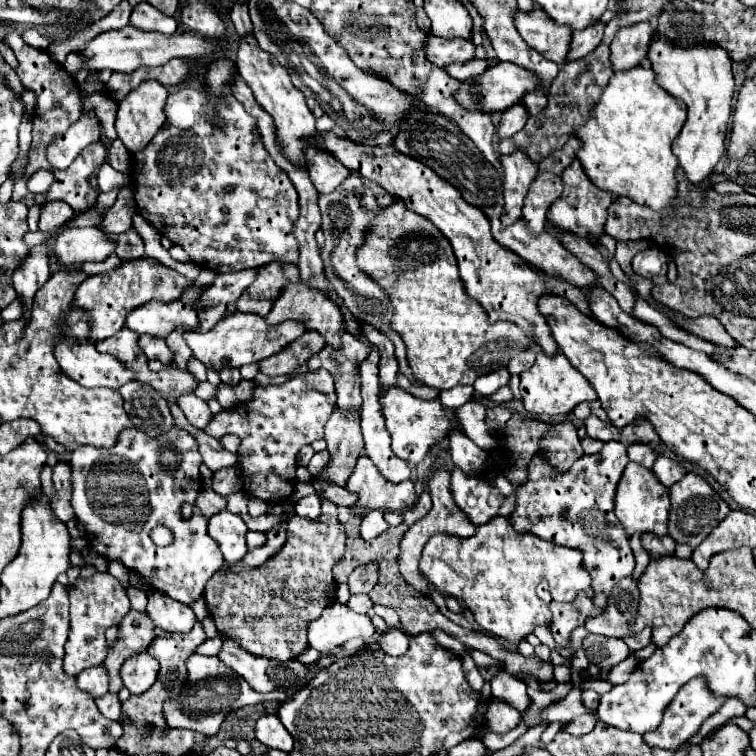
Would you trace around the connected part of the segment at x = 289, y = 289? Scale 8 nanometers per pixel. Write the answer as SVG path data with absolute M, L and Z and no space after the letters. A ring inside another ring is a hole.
M302 280L296 282L296 284L288 284L282 290L282 296L274 302L274 308L270 310L270 314L266 316L266 322L270 326L276 326L276 324L286 322L286 320L302 322L306 330L322 334L324 340L326 340L326 346L340 348L340 334L342 334L342 314L340 314L340 308L332 300L328 300L324 294L320 294L316 290L310 290Z

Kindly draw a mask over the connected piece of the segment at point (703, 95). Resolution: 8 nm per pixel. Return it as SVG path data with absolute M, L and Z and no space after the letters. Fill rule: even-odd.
M654 36L648 50L648 60L652 70L656 72L658 84L680 98L688 106L688 118L684 130L678 134L672 144L672 152L678 158L678 166L684 170L688 182L702 184L722 158L726 150L726 128L732 114L732 96L734 96L734 78L732 78L732 62L724 48L720 46L694 46L680 48L666 38Z

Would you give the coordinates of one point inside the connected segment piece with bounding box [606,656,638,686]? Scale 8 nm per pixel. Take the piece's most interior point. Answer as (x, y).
(618, 674)

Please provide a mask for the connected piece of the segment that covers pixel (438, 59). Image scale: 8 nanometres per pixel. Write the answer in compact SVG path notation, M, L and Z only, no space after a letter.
M428 36L428 42L424 42L424 52L426 58L444 68L446 64L452 62L468 62L474 58L474 44L470 40L446 40L446 38L436 38L436 36Z

